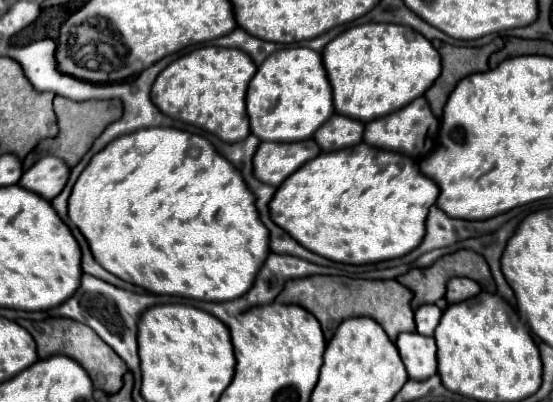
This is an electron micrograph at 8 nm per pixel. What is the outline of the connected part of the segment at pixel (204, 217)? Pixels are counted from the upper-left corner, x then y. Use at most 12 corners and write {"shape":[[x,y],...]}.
{"shape":[[202,135],[92,157],[68,215],[106,271],[236,299],[270,253]]}

